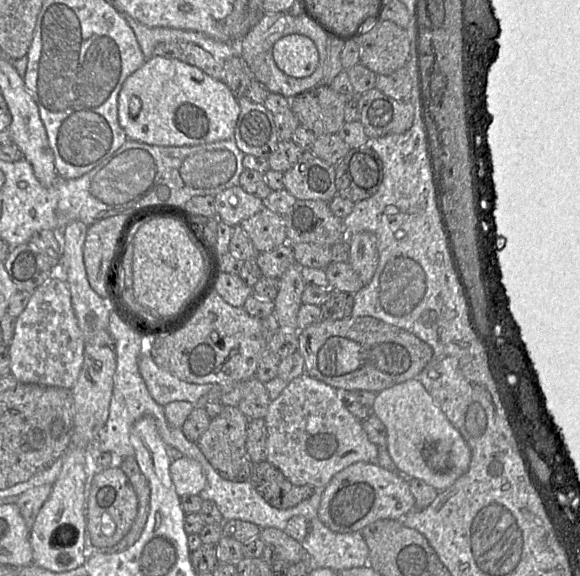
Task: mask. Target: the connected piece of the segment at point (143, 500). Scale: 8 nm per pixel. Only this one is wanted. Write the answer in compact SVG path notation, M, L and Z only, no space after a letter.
M135 457L116 460L113 465L118 465L132 484L138 498L138 513L129 533L112 548L98 550L103 553L119 553L134 545L141 536L150 512L150 488Z

